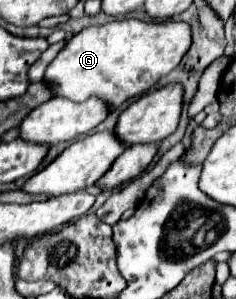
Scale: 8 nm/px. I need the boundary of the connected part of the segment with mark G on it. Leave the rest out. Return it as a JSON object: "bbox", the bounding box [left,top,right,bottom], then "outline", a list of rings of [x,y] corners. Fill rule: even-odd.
{"bbox":[46,18,192,110],"outline":[[[122,18],[102,26],[88,26],[72,36],[48,66],[46,82],[52,84],[56,96],[66,96],[74,102],[98,96],[114,110],[122,102],[144,94],[162,76],[170,74],[190,46],[192,30],[188,22],[142,22],[136,18]]]}

